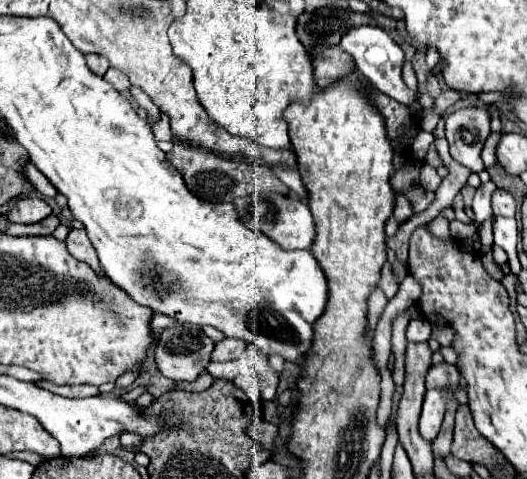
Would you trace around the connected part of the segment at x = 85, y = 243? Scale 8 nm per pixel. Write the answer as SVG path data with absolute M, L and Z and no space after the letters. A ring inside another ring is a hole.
M73 228L73 230L69 232L65 244L67 244L67 250L69 250L77 260L85 260L95 272L101 272L101 266L99 266L99 262L97 262L97 252L93 250L93 244L89 242L85 230L75 230L75 228Z

